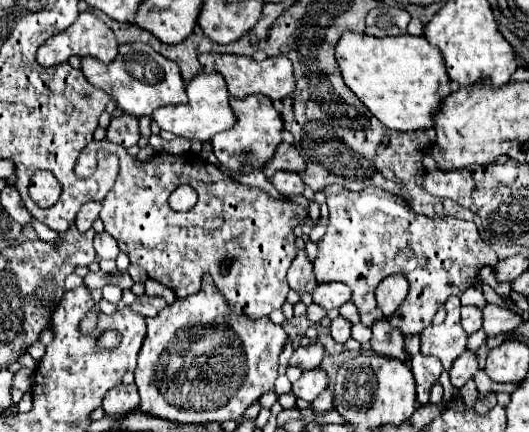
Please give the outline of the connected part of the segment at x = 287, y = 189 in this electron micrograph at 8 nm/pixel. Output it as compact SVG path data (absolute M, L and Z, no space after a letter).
M275 173L271 177L271 183L283 195L301 195L303 187L305 187L301 177L295 173Z

